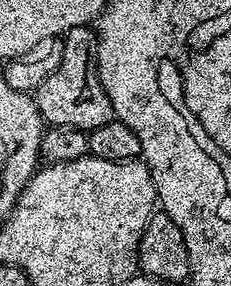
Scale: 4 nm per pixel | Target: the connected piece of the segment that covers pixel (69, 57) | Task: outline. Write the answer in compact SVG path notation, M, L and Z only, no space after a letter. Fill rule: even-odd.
M93 26L77 27L62 39L62 56L56 73L38 86L36 98L43 124L50 127L71 127L87 133L114 119L114 110L100 85L96 66L98 32Z

